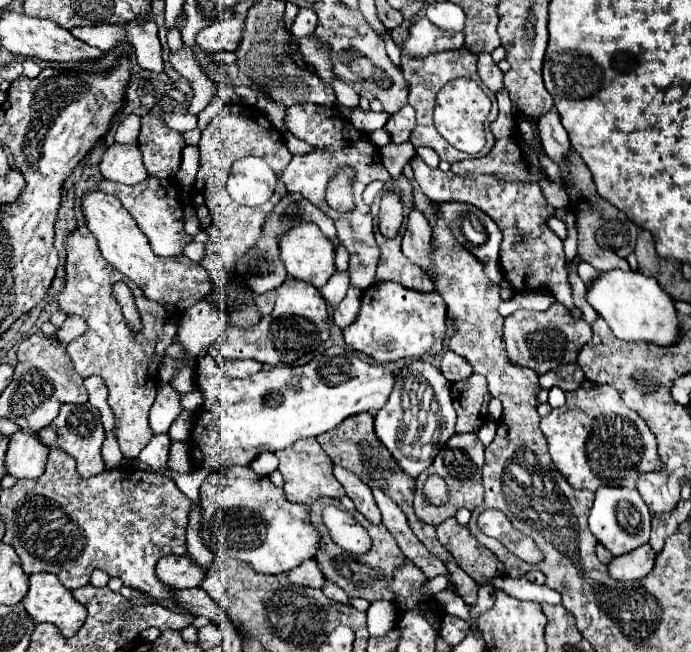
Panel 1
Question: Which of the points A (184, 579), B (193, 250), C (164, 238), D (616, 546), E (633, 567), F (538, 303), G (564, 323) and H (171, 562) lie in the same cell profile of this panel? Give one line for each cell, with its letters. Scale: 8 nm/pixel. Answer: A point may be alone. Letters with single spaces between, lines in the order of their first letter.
A H
B
C
D
E
F
G

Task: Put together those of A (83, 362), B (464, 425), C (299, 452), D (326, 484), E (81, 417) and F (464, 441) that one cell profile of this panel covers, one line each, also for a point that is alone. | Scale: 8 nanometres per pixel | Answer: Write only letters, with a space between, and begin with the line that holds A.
A
B
C D
E
F

